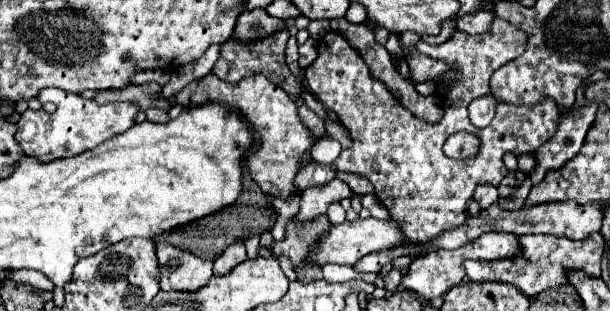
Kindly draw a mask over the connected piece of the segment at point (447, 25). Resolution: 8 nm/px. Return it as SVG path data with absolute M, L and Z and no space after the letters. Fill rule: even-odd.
M447 19L443 21L441 25L441 31L435 36L426 36L428 40L425 40L429 44L442 44L451 38L455 31L455 19Z

